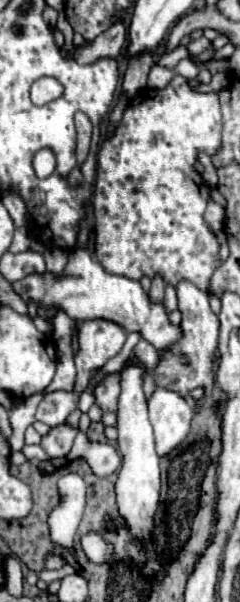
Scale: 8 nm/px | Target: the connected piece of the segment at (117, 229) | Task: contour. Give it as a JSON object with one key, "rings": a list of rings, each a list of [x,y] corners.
{"rings":[[[173,76],[173,80],[165,86],[165,88],[143,88],[135,98],[129,100],[121,122],[115,126],[115,132],[111,136],[107,136],[101,144],[99,150],[99,160],[97,160],[97,180],[95,180],[95,196],[93,196],[93,206],[95,206],[95,256],[101,262],[101,266],[105,266],[105,270],[109,270],[111,274],[121,274],[125,278],[133,278],[133,280],[141,280],[141,276],[149,276],[153,278],[155,274],[161,274],[165,278],[167,284],[177,284],[179,280],[191,280],[195,286],[199,286],[201,290],[209,290],[209,278],[213,274],[213,270],[219,266],[219,244],[215,240],[215,234],[211,232],[211,228],[205,226],[203,222],[203,212],[209,200],[209,186],[207,182],[201,178],[199,172],[195,172],[193,164],[195,164],[195,154],[199,150],[207,152],[207,154],[215,154],[221,148],[221,110],[219,110],[219,102],[217,102],[217,94],[209,92],[209,94],[199,94],[193,92],[187,86],[187,78],[183,76]]]}

